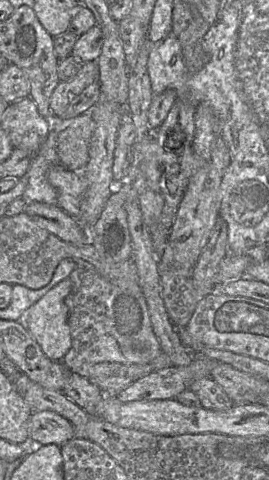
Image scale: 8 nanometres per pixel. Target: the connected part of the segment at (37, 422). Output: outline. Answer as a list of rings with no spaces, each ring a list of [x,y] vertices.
[[[51,410],[33,412],[28,423],[28,430],[29,440],[42,445],[62,446],[75,437],[74,425]]]

